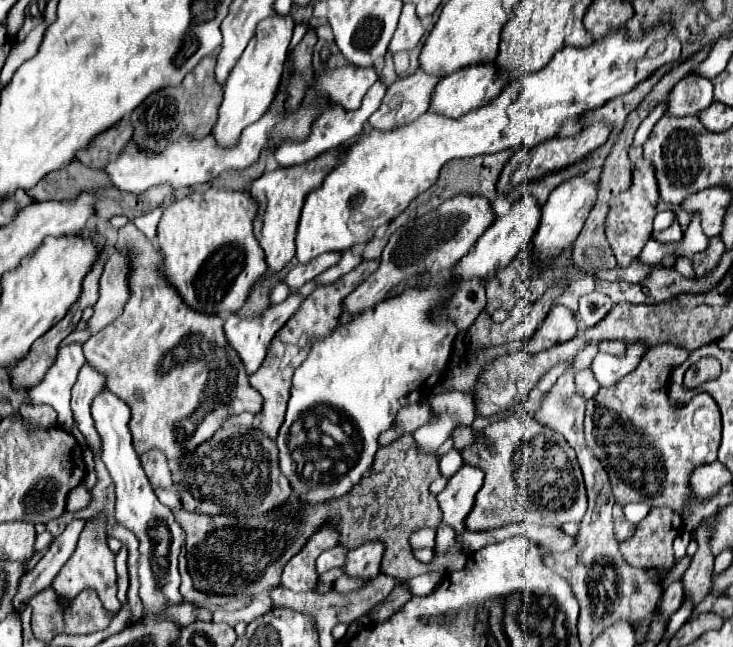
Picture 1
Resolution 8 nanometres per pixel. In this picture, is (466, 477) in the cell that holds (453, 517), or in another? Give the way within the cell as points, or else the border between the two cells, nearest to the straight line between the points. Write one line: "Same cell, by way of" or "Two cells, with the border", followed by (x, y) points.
Same cell, by way of (464, 499)

